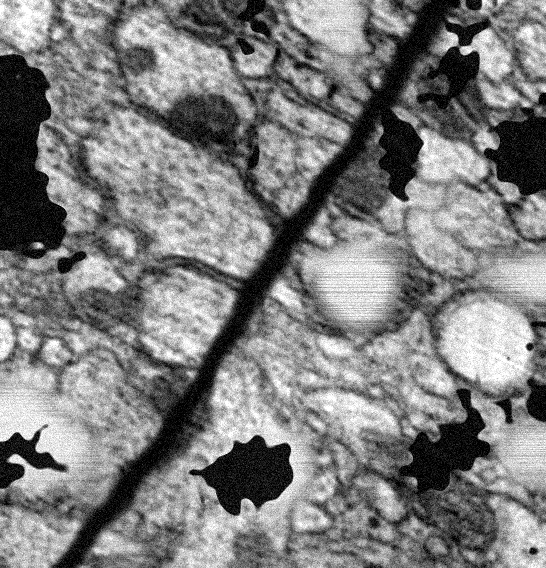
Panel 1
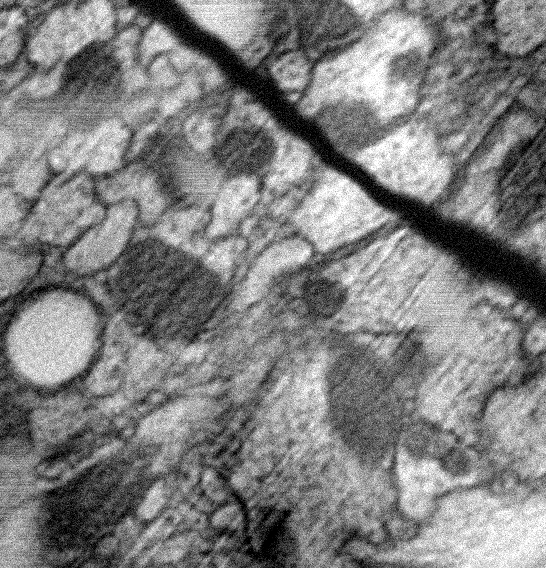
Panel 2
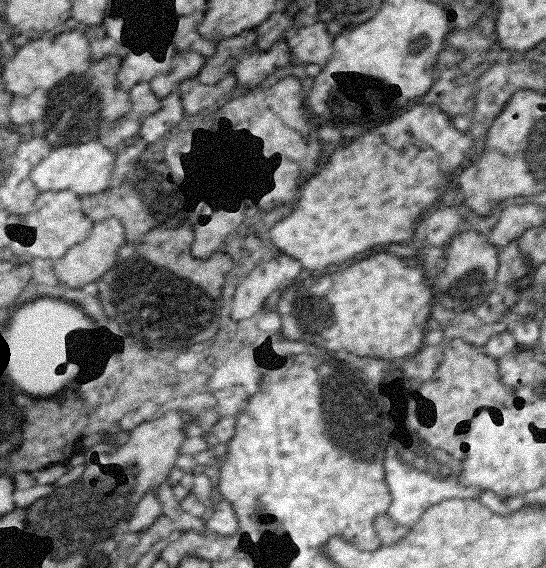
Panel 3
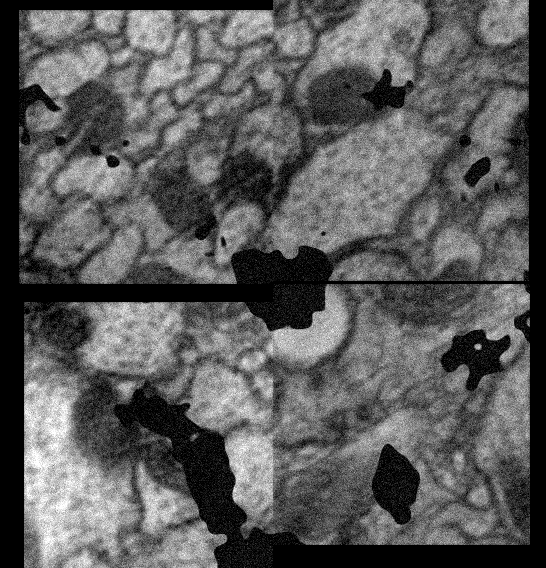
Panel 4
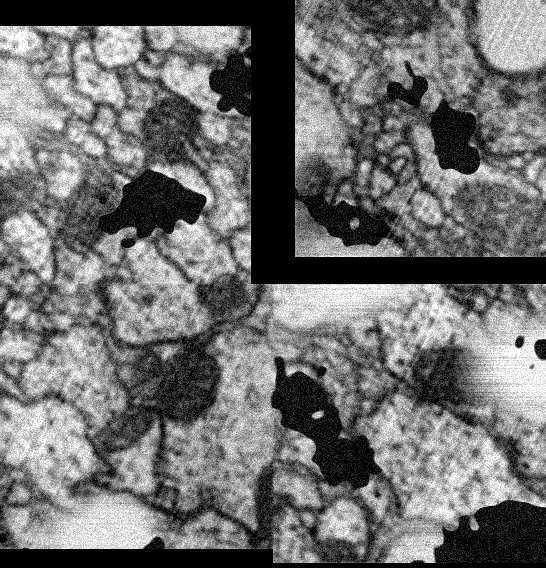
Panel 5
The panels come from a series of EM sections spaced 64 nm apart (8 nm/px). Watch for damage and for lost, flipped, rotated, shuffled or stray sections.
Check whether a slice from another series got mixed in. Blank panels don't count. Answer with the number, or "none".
none

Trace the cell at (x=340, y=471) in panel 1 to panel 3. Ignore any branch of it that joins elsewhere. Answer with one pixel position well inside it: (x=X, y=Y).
(x=180, y=482)

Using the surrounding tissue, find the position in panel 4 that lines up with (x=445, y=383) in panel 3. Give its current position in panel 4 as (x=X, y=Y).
(x=196, y=400)

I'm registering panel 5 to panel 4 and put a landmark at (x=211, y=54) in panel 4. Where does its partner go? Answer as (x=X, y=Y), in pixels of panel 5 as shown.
(x=57, y=69)

